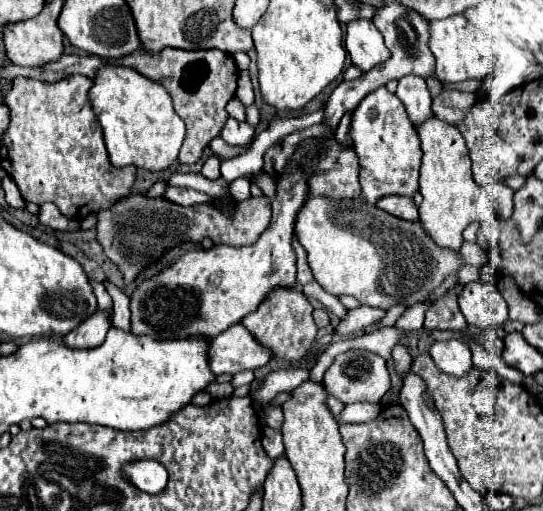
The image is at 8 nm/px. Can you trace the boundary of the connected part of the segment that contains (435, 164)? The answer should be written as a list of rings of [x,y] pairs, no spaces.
[[[436,115],[428,117],[418,127],[418,135],[422,141],[422,167],[420,167],[420,193],[424,195],[424,203],[418,207],[420,223],[428,229],[430,237],[438,245],[460,249],[462,231],[473,221],[476,205],[483,199],[481,188],[472,179],[472,161],[468,155],[466,141],[456,125],[436,119]]]

